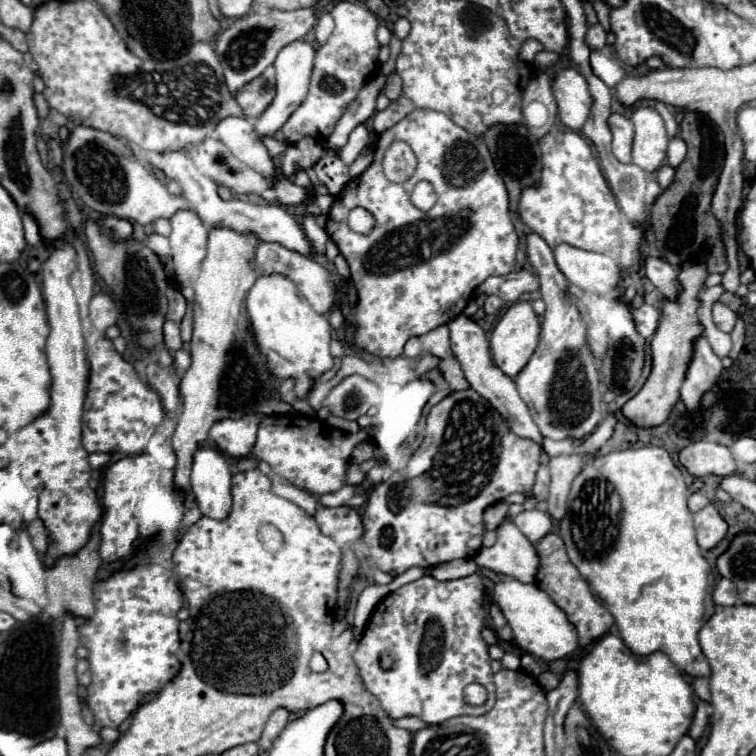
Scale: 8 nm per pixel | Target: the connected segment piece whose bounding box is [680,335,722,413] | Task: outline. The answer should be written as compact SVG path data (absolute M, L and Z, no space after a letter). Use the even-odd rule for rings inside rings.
M700 335L692 345L692 359L680 389L680 399L684 401L688 411L692 413L696 411L696 403L700 403L700 397L716 383L720 373L722 373L720 357L714 355L706 337Z

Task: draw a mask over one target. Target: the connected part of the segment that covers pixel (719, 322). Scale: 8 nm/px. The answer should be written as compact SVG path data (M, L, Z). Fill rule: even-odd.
M714 303L712 311L714 311L716 327L724 333L730 333L734 329L734 323L736 323L736 313L732 309L728 309L726 305L722 305L722 303Z

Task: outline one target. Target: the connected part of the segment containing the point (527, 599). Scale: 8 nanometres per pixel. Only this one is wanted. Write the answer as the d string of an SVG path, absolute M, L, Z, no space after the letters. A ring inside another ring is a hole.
M506 577L504 581L494 585L490 597L492 597L492 603L496 603L504 613L512 629L514 641L520 649L544 661L562 659L576 649L578 641L576 641L574 627L566 621L566 615L550 601L550 597L542 593L542 589L538 589L534 583L522 583L518 579Z

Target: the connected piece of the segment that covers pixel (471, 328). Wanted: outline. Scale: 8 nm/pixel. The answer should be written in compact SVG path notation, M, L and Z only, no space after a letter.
M458 315L454 321L448 323L448 327L450 327L450 347L452 347L452 353L456 355L458 363L462 365L462 371L464 371L464 375L466 375L470 387L472 387L480 397L484 397L486 401L492 403L492 407L506 419L506 425L510 427L510 431L514 431L518 437L530 439L530 441L534 441L536 445L542 447L542 435L540 435L536 423L532 421L526 403L520 399L514 381L512 381L510 377L506 377L506 375L492 363L490 343L488 343L488 339L486 339L484 329L482 329L476 321L468 319L466 315Z

